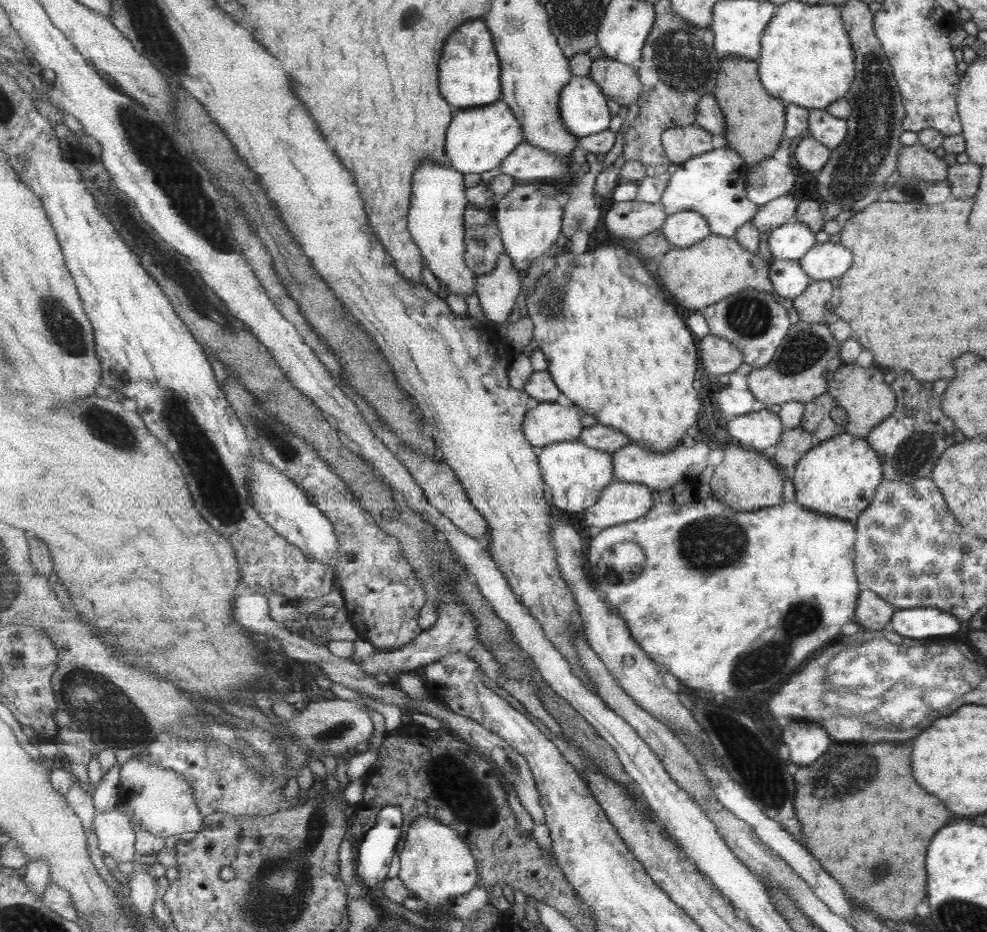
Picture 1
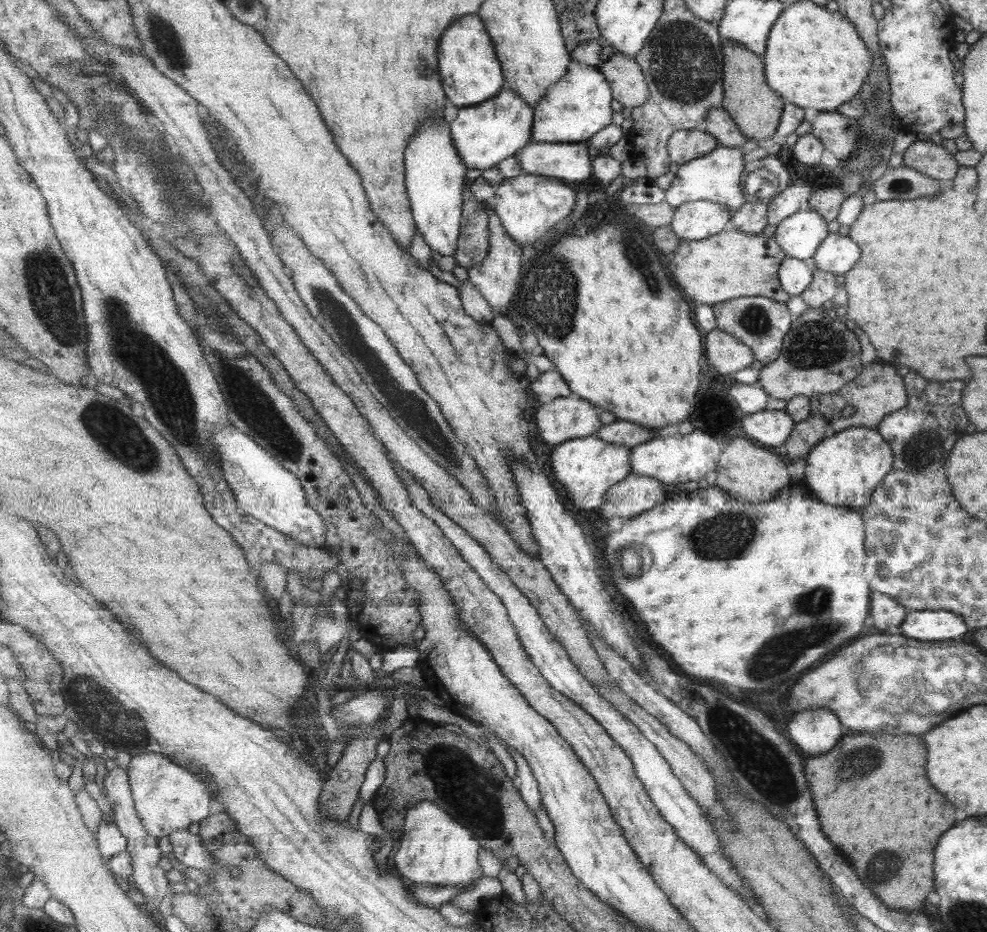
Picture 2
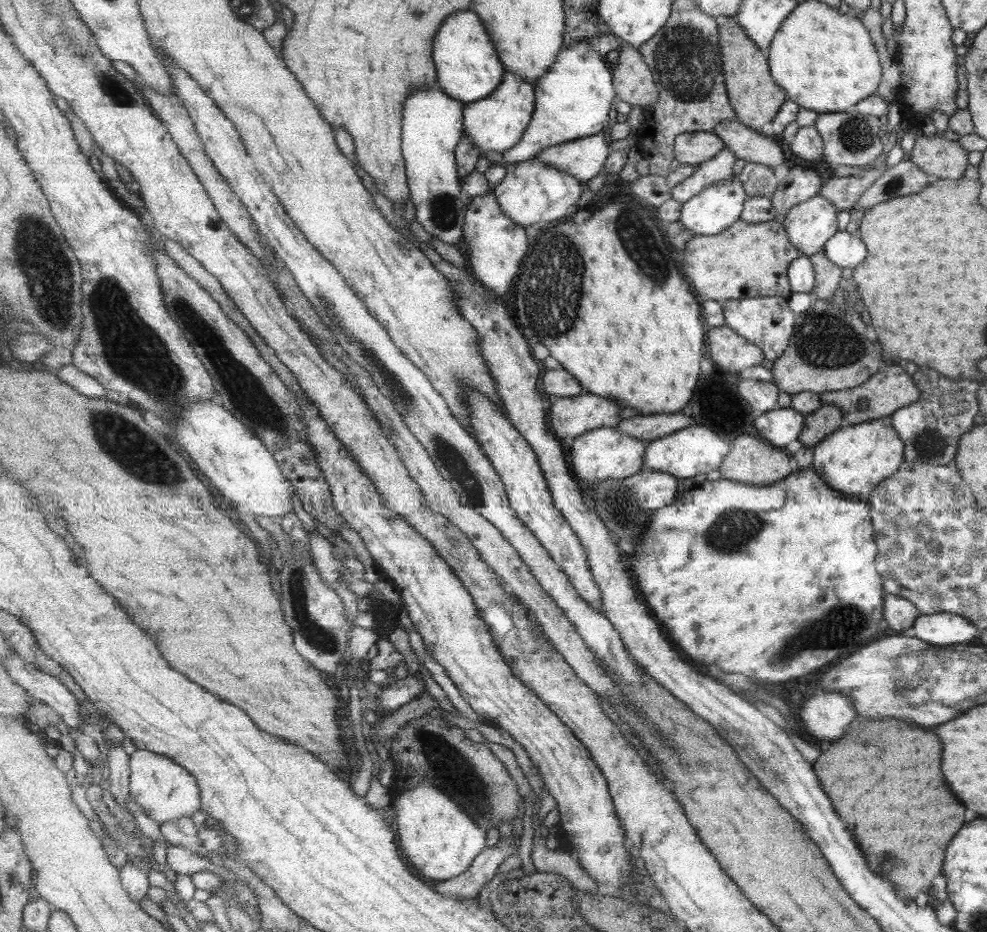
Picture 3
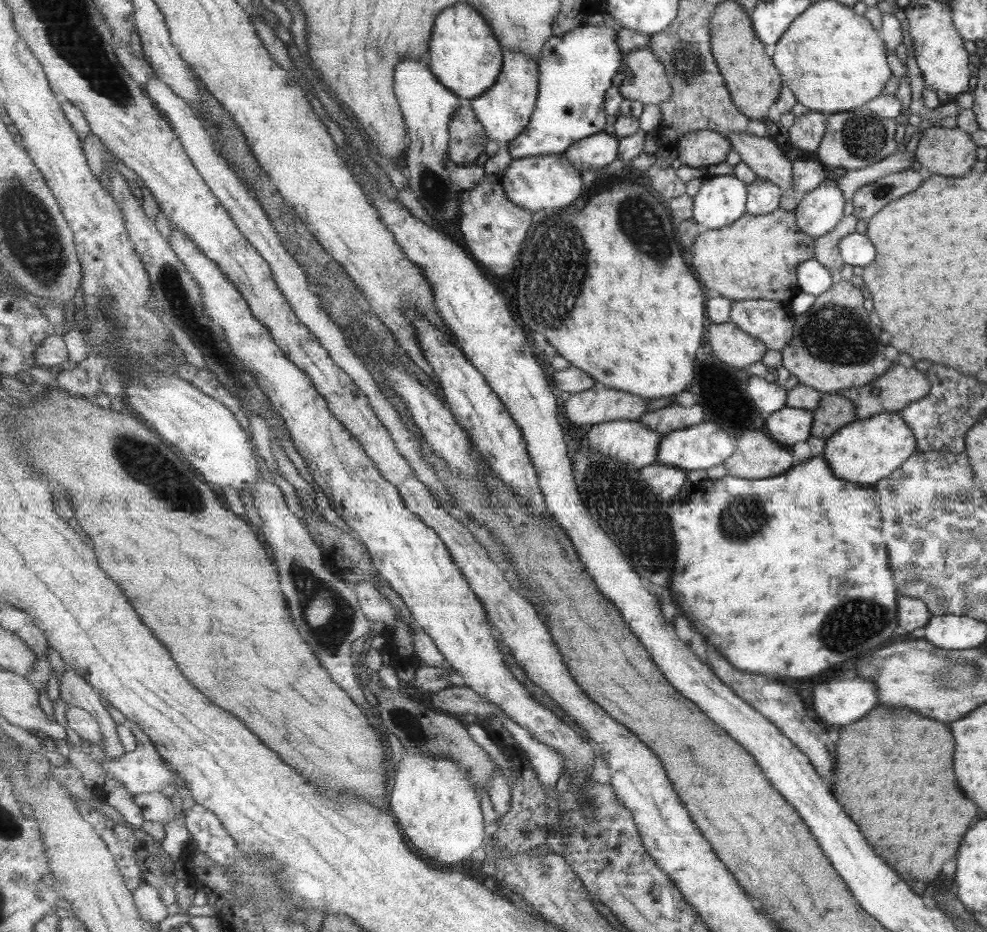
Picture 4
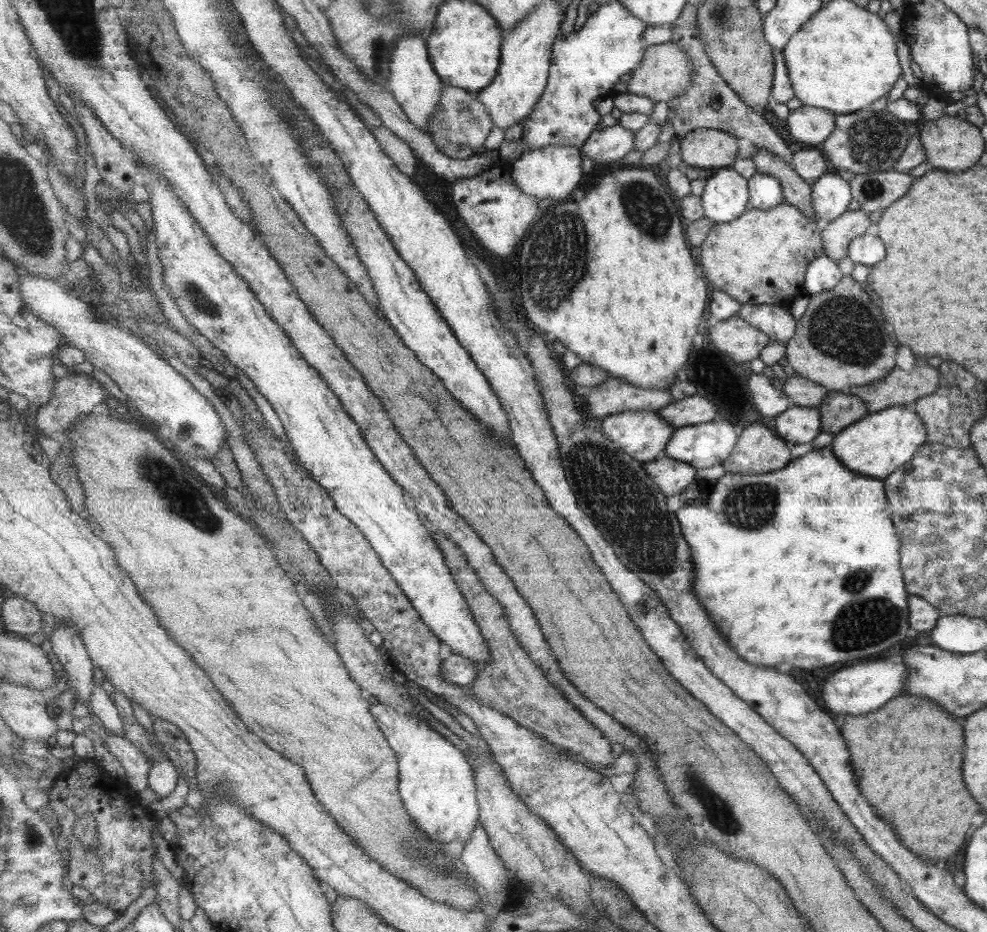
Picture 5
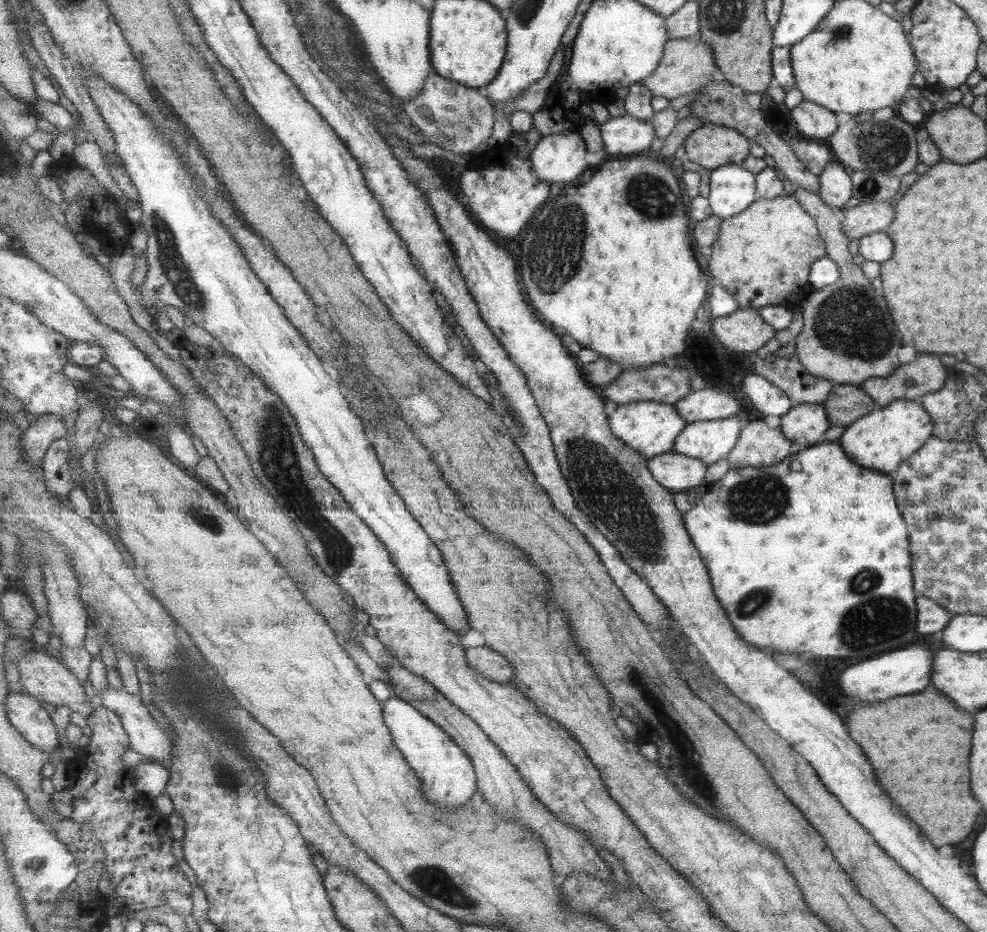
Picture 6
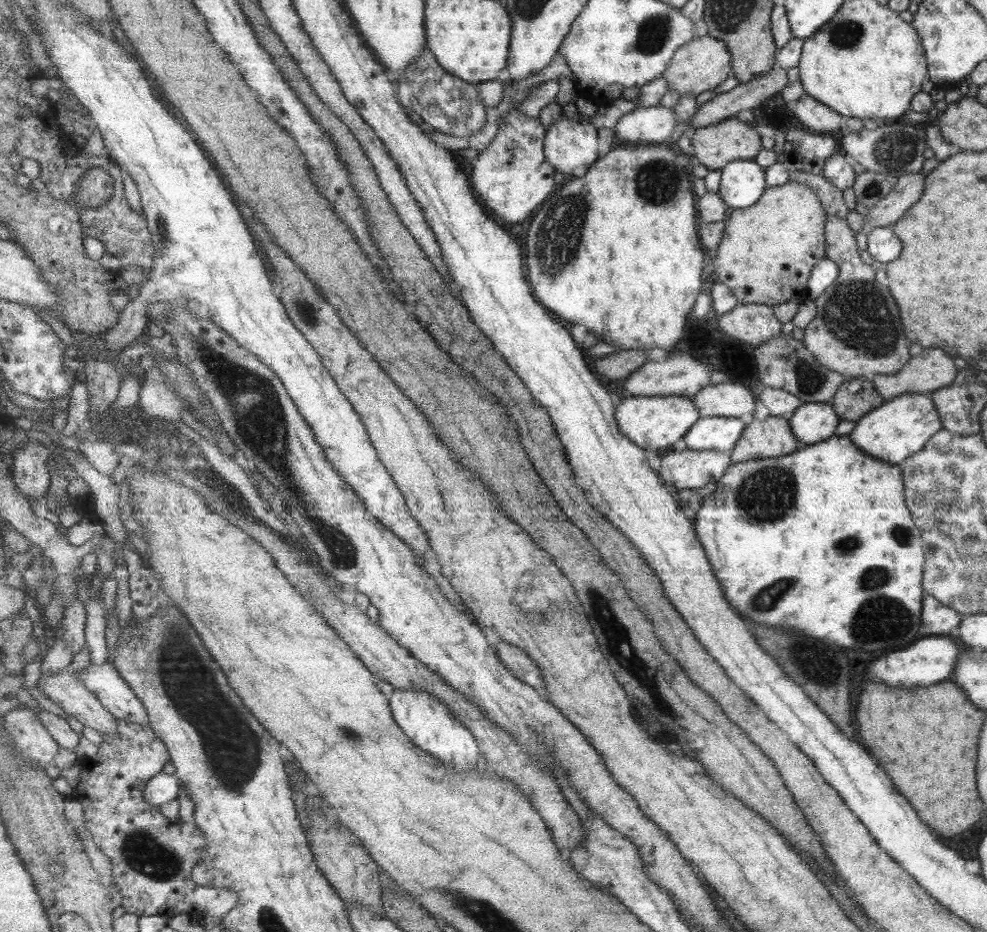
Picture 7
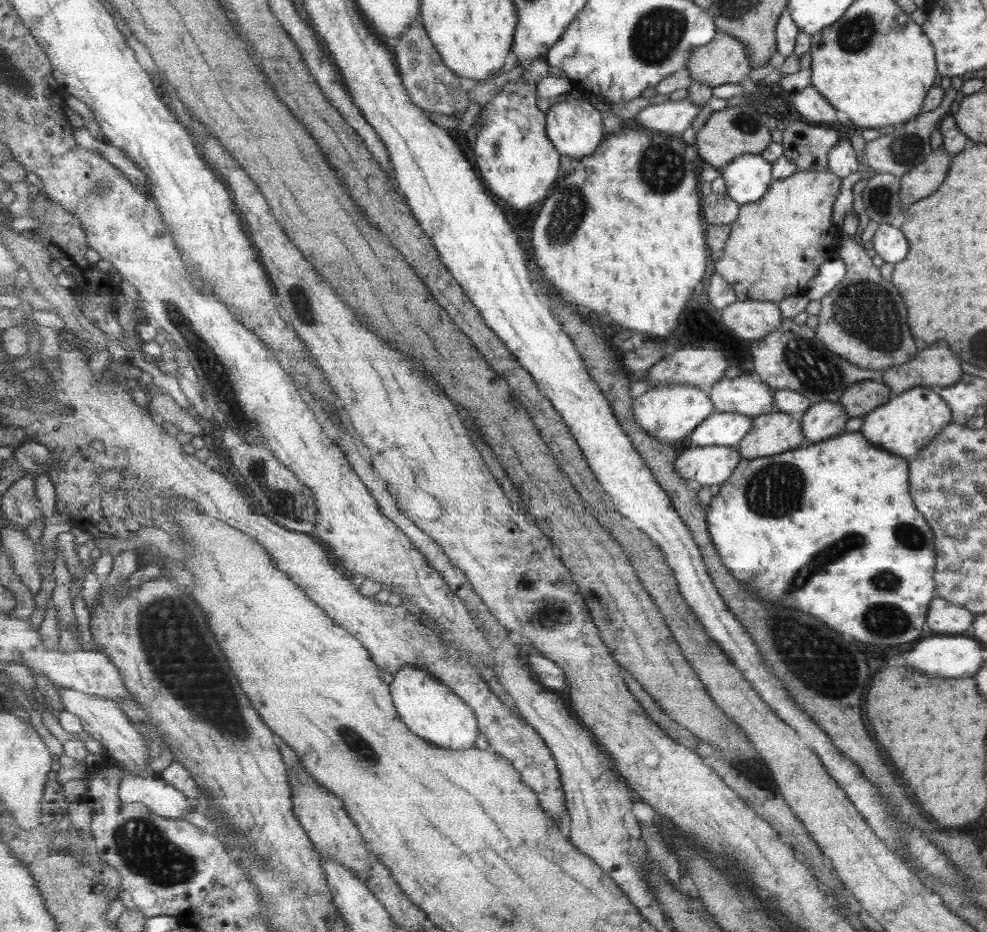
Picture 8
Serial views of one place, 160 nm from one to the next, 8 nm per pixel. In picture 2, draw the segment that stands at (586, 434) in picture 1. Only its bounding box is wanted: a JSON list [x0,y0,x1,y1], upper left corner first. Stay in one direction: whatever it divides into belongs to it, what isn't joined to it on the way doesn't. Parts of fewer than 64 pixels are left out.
[596,420,658,449]

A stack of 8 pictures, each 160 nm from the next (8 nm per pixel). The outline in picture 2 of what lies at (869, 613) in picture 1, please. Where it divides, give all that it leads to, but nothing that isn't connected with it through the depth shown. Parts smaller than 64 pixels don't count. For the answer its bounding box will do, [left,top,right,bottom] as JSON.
[870,592,907,630]

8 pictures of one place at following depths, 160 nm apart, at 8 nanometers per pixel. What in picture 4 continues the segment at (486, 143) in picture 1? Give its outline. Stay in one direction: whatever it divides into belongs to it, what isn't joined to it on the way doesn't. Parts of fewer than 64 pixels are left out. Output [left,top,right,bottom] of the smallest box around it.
[470,50,540,141]

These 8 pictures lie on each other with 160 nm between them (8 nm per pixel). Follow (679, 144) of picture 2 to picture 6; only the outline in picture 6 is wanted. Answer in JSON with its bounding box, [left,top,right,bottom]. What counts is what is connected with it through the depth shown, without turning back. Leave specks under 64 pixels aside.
[686,124,751,172]

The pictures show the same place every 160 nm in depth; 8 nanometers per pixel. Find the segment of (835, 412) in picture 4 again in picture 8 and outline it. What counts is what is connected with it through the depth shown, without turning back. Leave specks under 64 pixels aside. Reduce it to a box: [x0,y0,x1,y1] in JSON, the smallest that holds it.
[838,379,891,419]

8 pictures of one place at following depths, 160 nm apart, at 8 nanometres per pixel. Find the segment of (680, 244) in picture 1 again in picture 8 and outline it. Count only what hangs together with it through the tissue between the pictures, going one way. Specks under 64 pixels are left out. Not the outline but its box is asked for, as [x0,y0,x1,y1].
[720,154,771,205]

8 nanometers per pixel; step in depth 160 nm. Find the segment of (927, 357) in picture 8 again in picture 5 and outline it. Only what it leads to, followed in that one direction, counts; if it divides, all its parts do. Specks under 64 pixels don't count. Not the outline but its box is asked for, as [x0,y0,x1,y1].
[848,360,937,413]

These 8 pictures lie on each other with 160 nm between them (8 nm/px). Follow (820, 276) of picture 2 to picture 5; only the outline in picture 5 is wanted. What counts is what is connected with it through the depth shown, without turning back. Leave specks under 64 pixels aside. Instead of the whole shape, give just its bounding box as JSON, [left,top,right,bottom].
[821,209,870,262]

